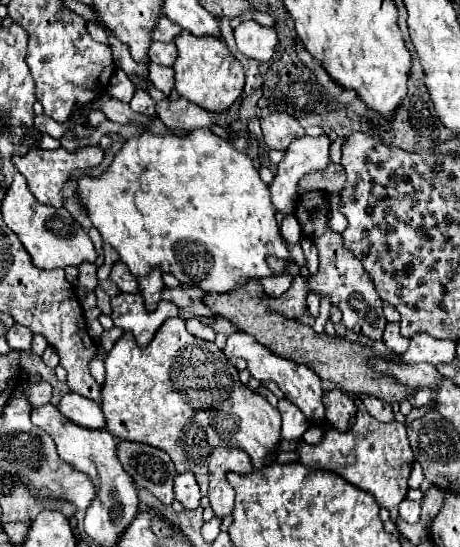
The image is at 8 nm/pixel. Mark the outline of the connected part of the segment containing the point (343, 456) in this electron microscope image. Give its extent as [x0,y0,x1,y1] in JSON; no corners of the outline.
[298,411,414,523]

